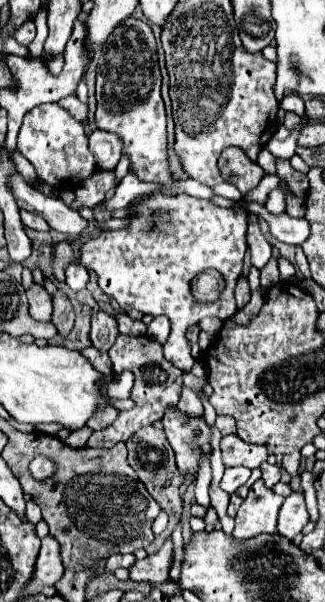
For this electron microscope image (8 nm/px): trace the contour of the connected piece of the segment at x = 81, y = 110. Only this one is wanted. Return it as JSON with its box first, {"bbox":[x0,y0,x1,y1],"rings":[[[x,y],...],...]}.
{"bbox":[60,96,88,120],"rings":[[[68,96],[66,100],[60,100],[60,106],[64,106],[76,120],[86,120],[86,116],[88,116],[88,106],[86,104],[82,104],[76,96]]]}

